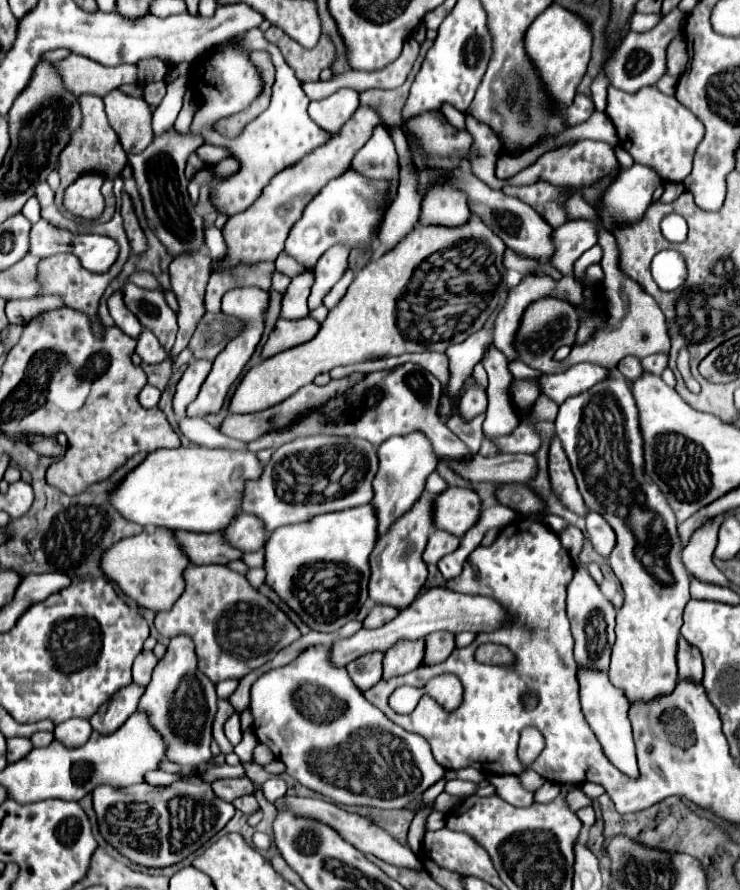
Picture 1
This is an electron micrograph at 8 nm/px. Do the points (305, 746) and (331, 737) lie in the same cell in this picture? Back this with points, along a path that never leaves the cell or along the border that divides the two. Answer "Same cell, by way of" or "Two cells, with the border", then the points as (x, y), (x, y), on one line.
Same cell, by way of (316, 735)

